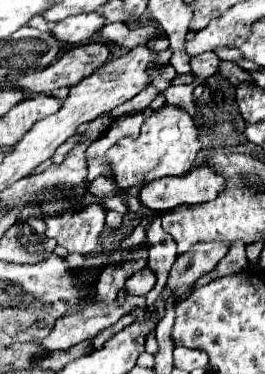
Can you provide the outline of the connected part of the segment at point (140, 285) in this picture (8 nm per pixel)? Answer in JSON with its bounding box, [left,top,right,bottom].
[126,268,154,296]

